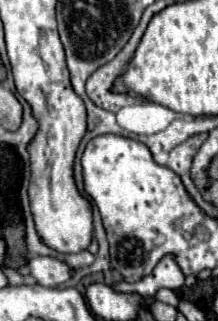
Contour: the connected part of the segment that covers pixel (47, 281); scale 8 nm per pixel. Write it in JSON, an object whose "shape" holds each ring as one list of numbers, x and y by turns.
{"shape":[[30,257,30,275,36,279,36,283,44,287,56,287,66,283,72,277,72,269,66,261,60,261,56,257]]}

